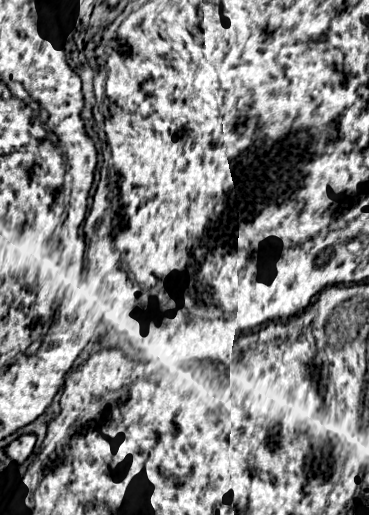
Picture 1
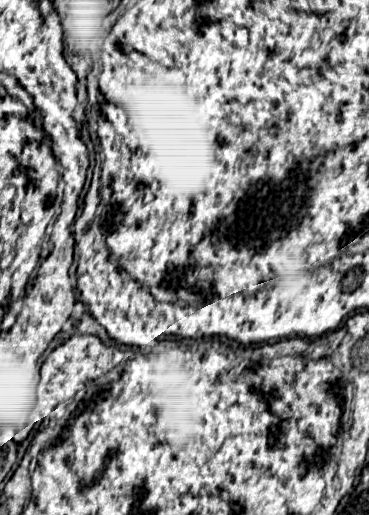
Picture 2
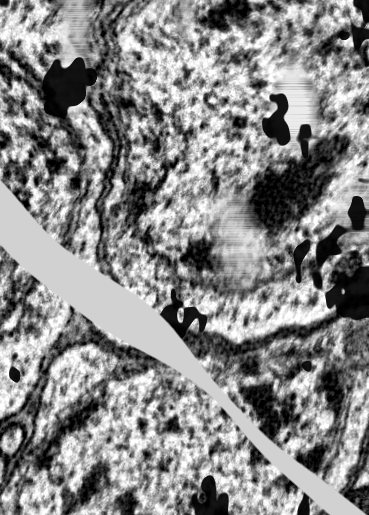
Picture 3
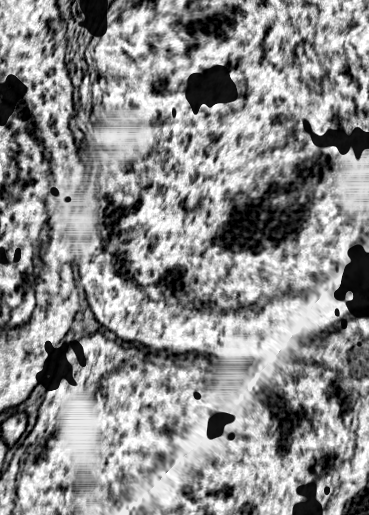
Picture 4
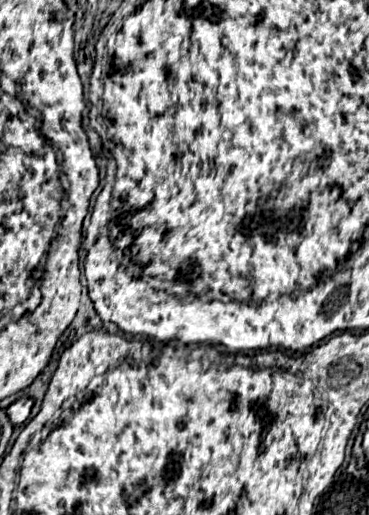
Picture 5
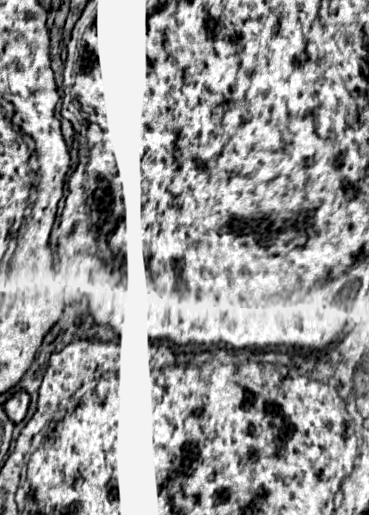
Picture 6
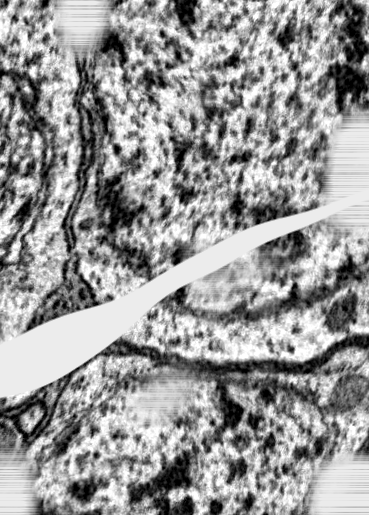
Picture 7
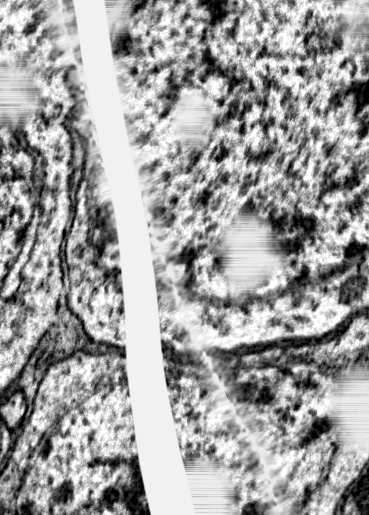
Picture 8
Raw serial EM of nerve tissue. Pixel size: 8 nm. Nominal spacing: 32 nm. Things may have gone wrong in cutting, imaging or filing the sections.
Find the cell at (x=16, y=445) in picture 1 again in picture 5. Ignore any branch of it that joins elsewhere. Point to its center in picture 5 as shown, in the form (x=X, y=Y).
(x=20, y=410)

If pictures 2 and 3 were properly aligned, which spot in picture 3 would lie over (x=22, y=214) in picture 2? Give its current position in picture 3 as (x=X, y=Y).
(x=50, y=194)

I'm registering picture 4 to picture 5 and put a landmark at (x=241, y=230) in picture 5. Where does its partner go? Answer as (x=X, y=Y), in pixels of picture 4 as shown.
(x=219, y=238)

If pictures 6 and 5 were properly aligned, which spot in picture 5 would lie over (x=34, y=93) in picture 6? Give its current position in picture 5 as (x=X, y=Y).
(x=59, y=100)

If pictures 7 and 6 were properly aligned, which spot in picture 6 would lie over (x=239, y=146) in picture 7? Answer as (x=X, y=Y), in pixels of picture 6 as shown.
(x=239, y=165)

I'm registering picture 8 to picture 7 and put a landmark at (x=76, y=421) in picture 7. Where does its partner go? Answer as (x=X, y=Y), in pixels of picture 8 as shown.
(x=55, y=420)

